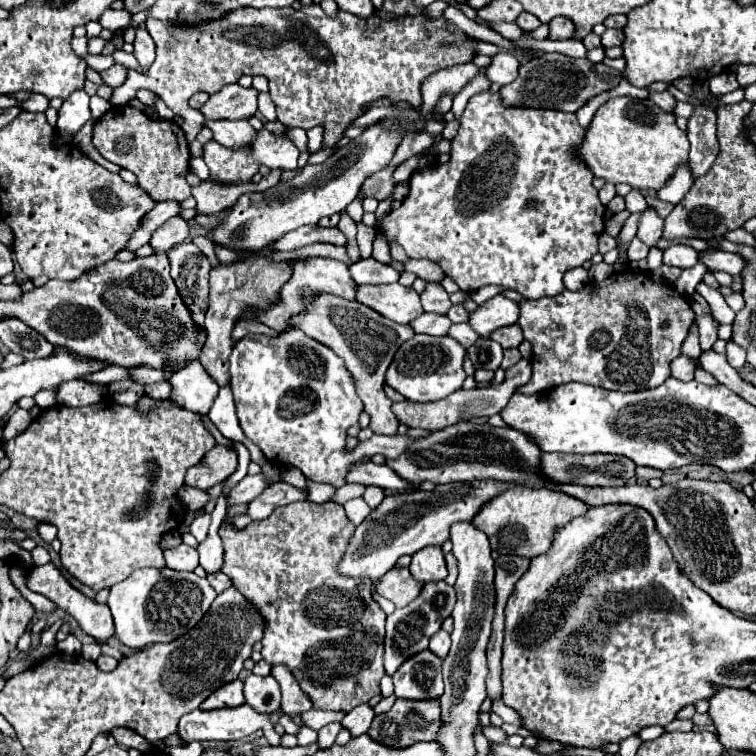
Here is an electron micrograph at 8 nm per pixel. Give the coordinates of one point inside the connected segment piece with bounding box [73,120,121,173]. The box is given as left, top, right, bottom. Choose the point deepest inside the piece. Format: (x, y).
(83, 138)

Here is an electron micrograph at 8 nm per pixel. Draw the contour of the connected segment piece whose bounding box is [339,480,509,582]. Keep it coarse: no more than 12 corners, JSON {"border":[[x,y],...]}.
{"border":[[503,482],[387,496],[353,532],[343,576],[375,582],[449,538]]}

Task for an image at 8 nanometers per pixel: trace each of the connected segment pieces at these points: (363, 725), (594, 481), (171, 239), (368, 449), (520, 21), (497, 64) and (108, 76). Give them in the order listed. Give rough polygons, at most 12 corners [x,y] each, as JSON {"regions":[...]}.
{"regions":[[[363,704],[351,710],[341,726],[351,738],[365,734],[373,708]],[[541,454],[551,482],[623,486],[635,464],[615,454]],[[183,216],[167,220],[155,230],[155,252],[185,242],[189,222]],[[301,330],[229,356],[243,432],[269,462],[341,488],[363,402],[343,360]],[[521,12],[515,20],[521,30],[531,32],[541,26],[539,18]],[[499,52],[487,76],[505,86],[515,80],[521,62]],[[125,66],[101,72],[105,84],[117,88],[127,78]]]}

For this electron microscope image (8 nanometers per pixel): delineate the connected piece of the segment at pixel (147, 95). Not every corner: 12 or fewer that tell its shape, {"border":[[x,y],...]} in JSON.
{"border":[[140,89],[136,94],[149,115],[156,109],[156,94],[148,89]]}

